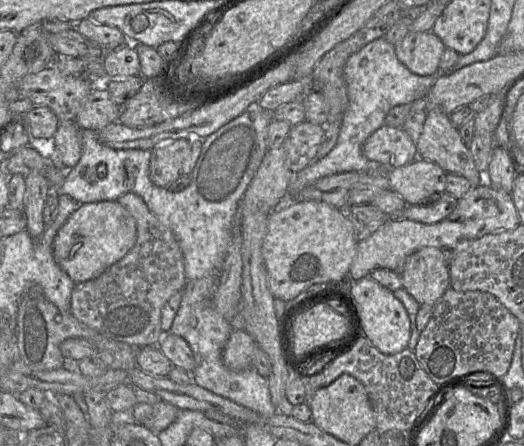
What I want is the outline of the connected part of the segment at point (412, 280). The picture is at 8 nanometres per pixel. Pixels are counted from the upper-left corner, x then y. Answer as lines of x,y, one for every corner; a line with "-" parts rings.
423,247
411,253
401,278
402,288
420,305
435,305
450,287
448,263
436,247

